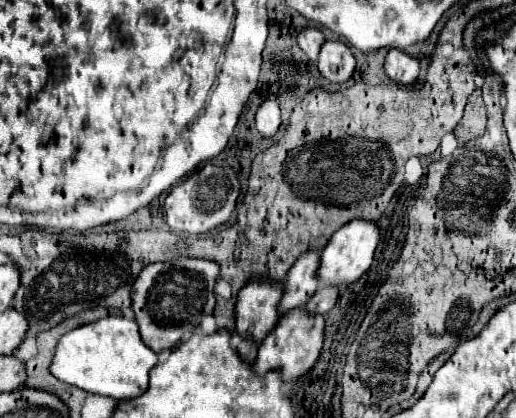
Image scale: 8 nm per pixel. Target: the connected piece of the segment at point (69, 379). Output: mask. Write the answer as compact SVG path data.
M107 316L63 334L57 342L49 372L59 382L81 388L89 394L125 400L137 398L147 390L149 370L155 364L157 354L143 344L137 324L123 316Z

